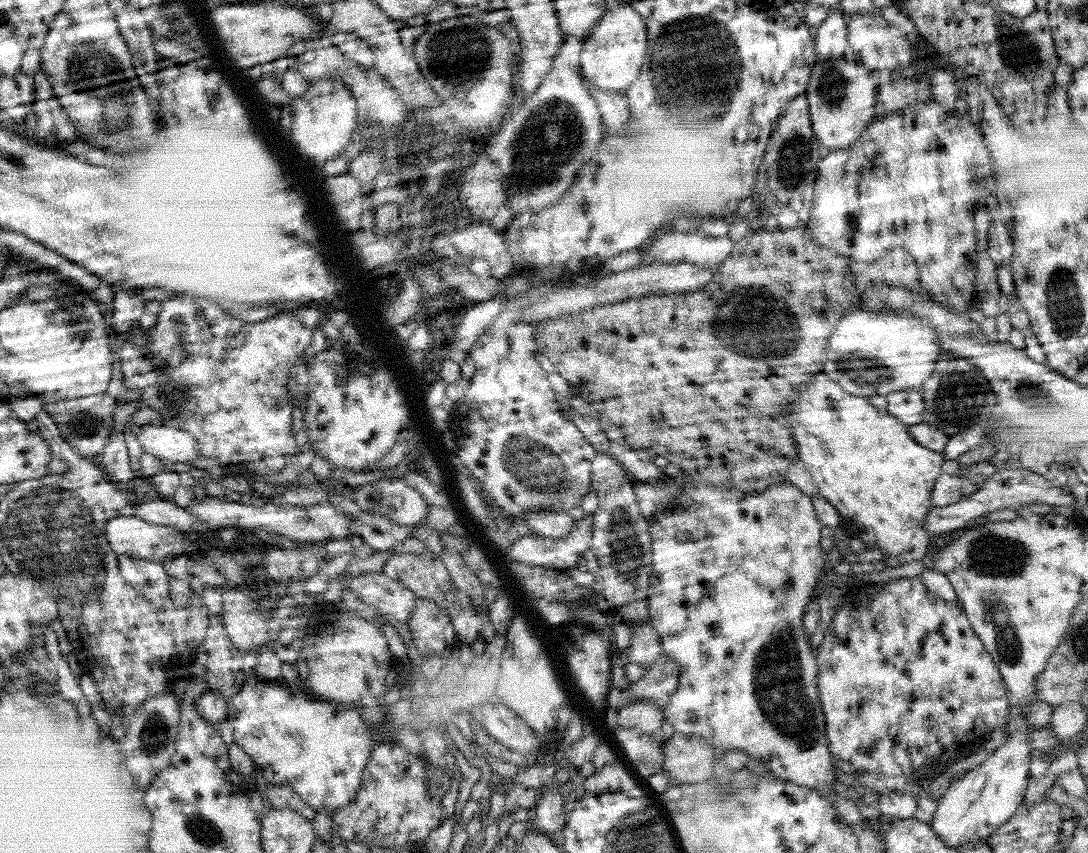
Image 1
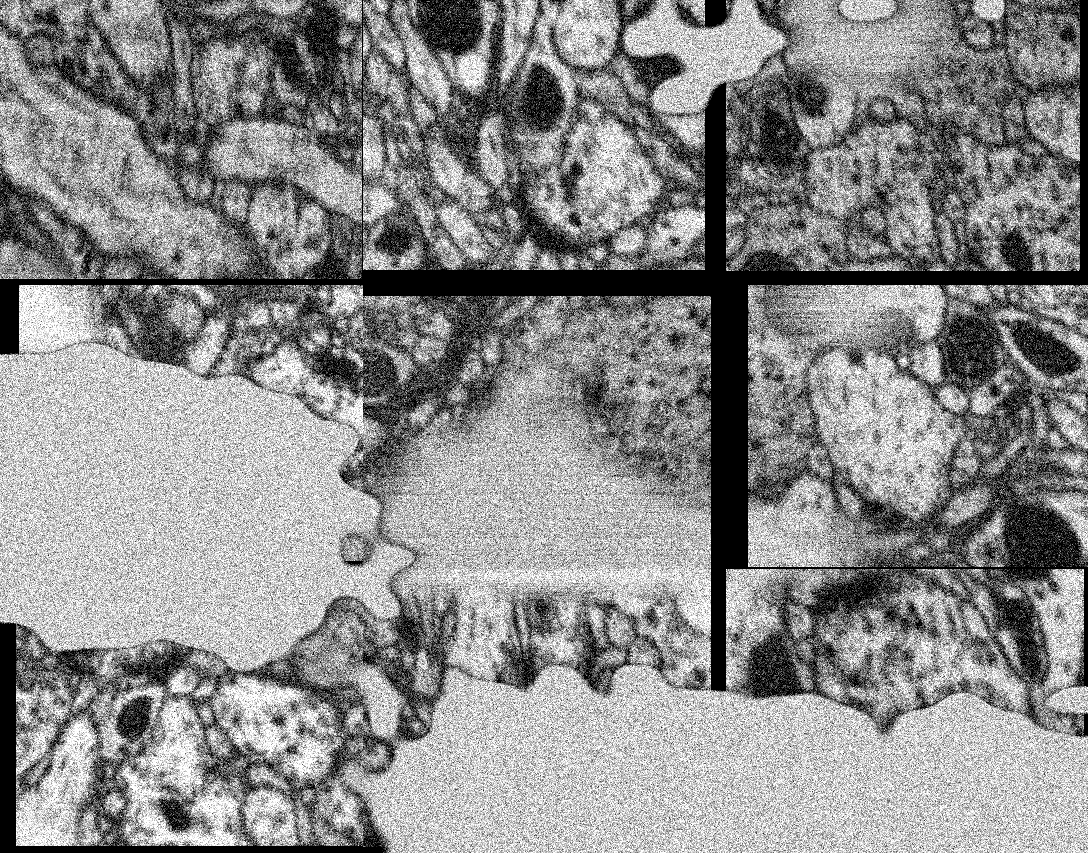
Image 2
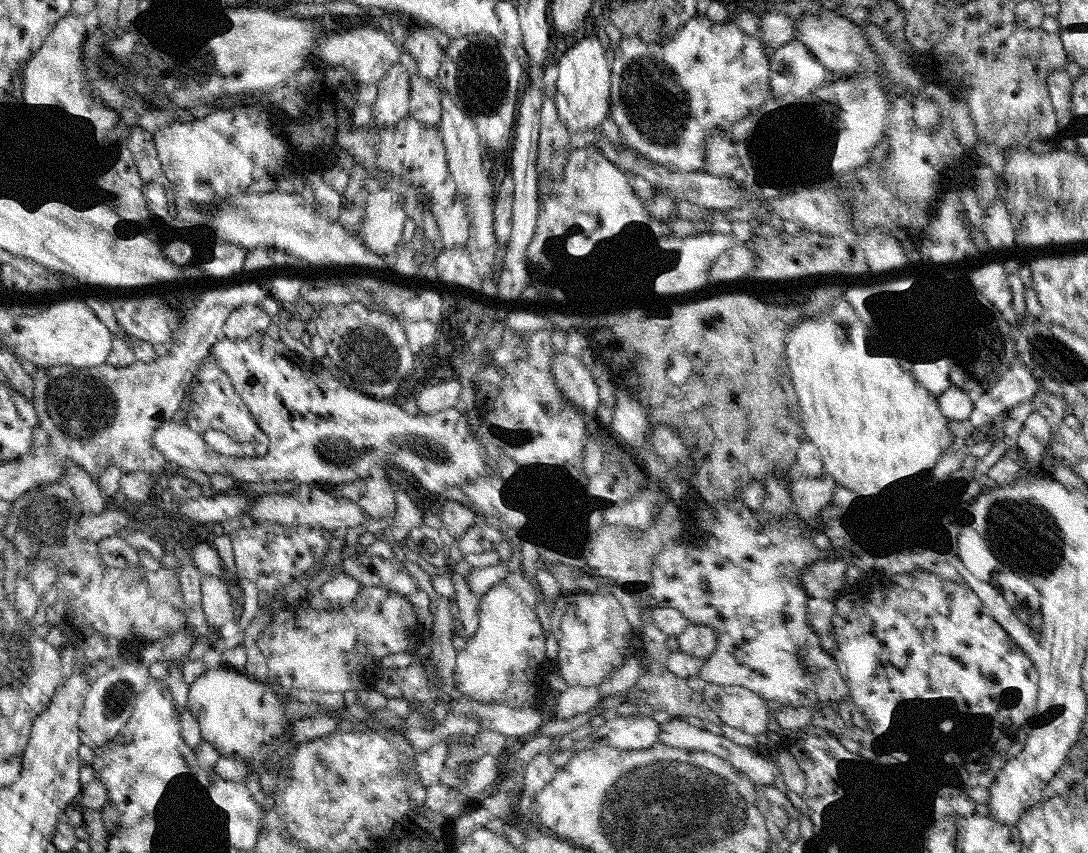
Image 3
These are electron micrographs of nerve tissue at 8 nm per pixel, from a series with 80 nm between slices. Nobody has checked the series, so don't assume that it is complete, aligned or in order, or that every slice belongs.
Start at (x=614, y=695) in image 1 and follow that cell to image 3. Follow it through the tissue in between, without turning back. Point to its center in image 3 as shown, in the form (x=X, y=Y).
(x=698, y=641)

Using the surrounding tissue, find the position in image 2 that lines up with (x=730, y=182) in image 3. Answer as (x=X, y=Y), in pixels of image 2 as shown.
(x=740, y=147)

